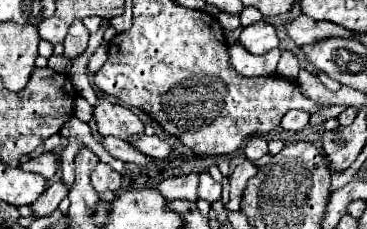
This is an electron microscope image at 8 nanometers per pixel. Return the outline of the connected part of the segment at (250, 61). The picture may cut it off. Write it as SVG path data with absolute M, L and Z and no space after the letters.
M232 43L232 45L228 45L228 59L230 59L230 67L238 75L246 75L246 77L260 77L262 75L262 77L266 77L266 75L276 73L280 49L268 51L264 55L252 55L240 43Z

